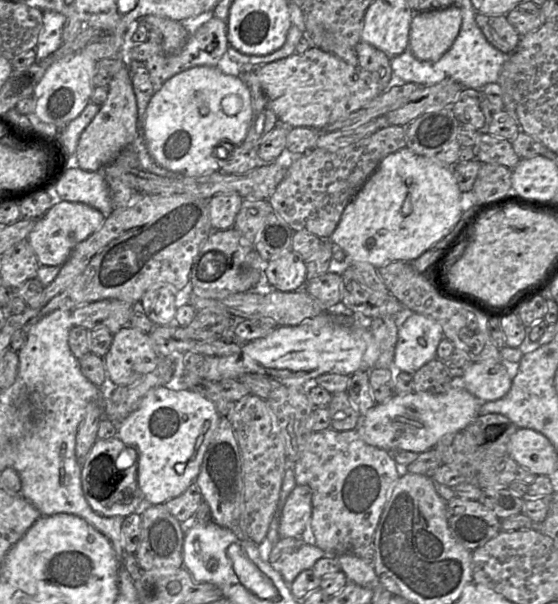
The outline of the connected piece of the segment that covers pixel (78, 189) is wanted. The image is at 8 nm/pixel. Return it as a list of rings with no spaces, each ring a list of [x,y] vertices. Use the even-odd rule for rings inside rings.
[[[80,167],[64,170],[56,192],[61,200],[87,204],[99,210],[105,218],[114,210],[102,170],[86,171]]]

